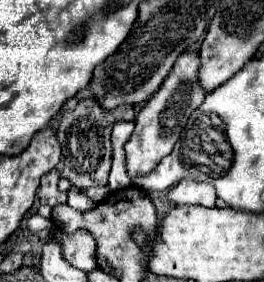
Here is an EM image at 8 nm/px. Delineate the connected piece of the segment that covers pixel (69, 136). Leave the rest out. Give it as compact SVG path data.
M94 97L82 99L74 111L66 111L60 119L60 127L56 131L58 143L62 147L62 161L42 177L42 185L38 191L40 203L56 207L66 203L66 193L58 191L58 181L62 177L70 179L76 187L92 187L92 185L106 185L108 173L112 165L112 145L110 145L110 131L114 121L118 119L134 119L134 107L120 105L116 109L104 109Z

